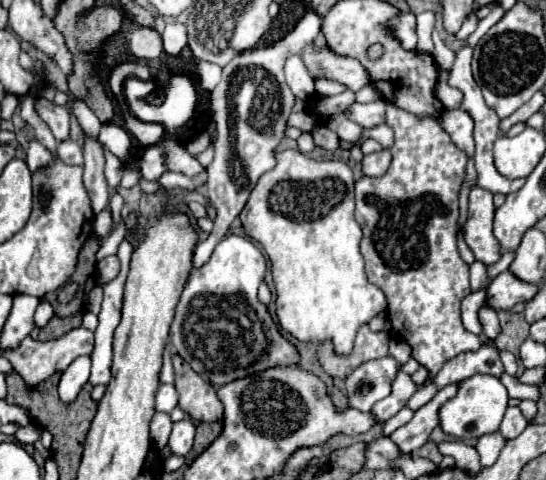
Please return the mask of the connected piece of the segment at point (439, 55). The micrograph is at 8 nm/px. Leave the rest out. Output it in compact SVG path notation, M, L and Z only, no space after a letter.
M434 30L434 34L432 34L432 40L434 40L434 58L438 60L438 66L442 68L442 70L450 70L452 68L452 62L454 62L454 52L442 42L442 38L438 36L438 32Z

